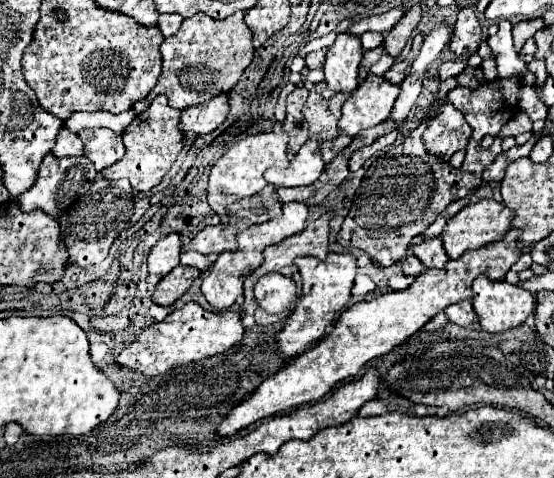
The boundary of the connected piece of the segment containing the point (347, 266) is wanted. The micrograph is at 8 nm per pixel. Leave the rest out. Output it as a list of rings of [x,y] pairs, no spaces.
[[[328,253],[324,261],[316,257],[298,257],[296,267],[302,275],[302,295],[296,303],[296,309],[286,319],[284,329],[276,335],[278,353],[282,353],[286,359],[300,355],[308,345],[316,343],[330,331],[334,319],[352,297],[350,289],[356,277],[356,257],[350,253]]]

